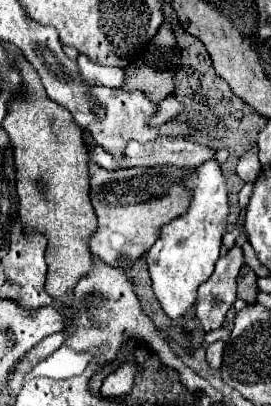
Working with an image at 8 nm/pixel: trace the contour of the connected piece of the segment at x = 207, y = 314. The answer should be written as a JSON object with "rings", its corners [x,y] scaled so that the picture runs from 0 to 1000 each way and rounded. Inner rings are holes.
{"rings":[[[863,606],[827,635],[804,640],[775,690],[731,709],[731,734],[716,759],[745,813],[775,818],[819,803],[834,768],[871,739],[871,680],[893,650],[900,650],[893,611]]]}

